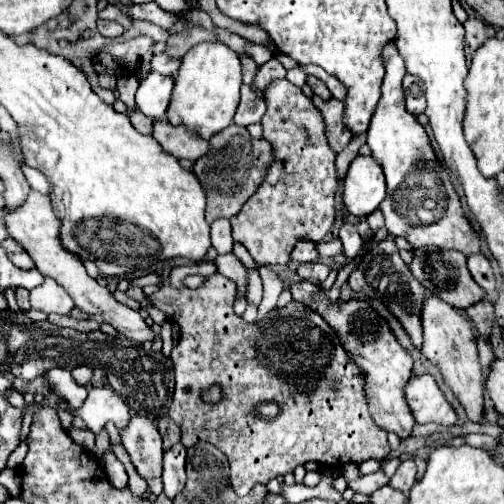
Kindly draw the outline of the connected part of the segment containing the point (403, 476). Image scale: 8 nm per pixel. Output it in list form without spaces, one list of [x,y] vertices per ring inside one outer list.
[[[410,458],[410,460],[404,460],[404,462],[398,466],[396,474],[390,478],[390,486],[392,486],[394,490],[400,490],[400,492],[408,494],[410,488],[414,486],[414,482],[416,482],[416,464],[414,464],[414,460]]]

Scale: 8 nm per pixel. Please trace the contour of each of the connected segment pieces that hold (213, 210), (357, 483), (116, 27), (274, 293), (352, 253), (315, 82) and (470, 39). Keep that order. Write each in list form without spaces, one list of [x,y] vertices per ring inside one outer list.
[[[230,124],[226,130],[216,134],[216,138],[212,138],[210,142],[208,154],[200,156],[192,166],[192,172],[206,190],[206,222],[212,224],[216,218],[232,218],[236,212],[240,212],[244,200],[248,200],[254,194],[254,190],[262,184],[266,168],[270,164],[270,144],[266,140],[254,140],[244,126]]]
[[[382,468],[372,474],[364,475],[358,480],[347,481],[348,486],[356,493],[370,495],[378,488],[389,483],[389,478],[384,474]]]
[[[100,20],[100,22],[98,22],[98,30],[100,30],[100,34],[106,36],[106,38],[118,38],[118,36],[122,36],[122,32],[124,32],[124,28],[122,28],[118,22],[110,22],[110,20]]]
[[[262,266],[258,268],[262,284],[264,284],[264,298],[258,306],[258,318],[266,318],[274,308],[276,308],[276,300],[280,296],[280,292],[284,290],[284,282],[278,278],[278,274],[270,268],[270,266]]]
[[[345,221],[339,230],[339,238],[342,242],[345,256],[349,260],[354,259],[359,254],[364,242],[355,225],[350,221]]]
[[[308,76],[306,82],[308,82],[308,86],[312,88],[312,92],[314,92],[316,96],[320,96],[320,98],[324,98],[324,100],[328,100],[328,98],[332,96],[332,94],[328,92],[328,88],[326,88],[326,86],[316,78],[316,76]]]
[[[468,18],[464,22],[464,28],[466,28],[466,42],[468,42],[470,50],[478,50],[482,46],[482,42],[486,42],[488,38],[492,38],[496,34],[496,30],[480,18]]]

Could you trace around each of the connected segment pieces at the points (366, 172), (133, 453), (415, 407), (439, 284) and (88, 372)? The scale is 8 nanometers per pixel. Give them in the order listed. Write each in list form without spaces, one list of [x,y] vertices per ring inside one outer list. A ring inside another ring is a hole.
[[[358,156],[344,178],[342,200],[352,216],[372,214],[386,196],[386,182],[380,166],[372,156]]]
[[[134,416],[128,428],[120,434],[126,452],[138,474],[146,480],[158,478],[162,474],[162,438],[156,424],[150,418]]]
[[[430,374],[410,378],[408,386],[404,388],[406,402],[412,410],[412,416],[418,424],[442,424],[442,426],[452,426],[456,424],[456,414],[440,388],[436,386],[434,378]]]
[[[430,246],[430,248],[418,248],[418,250],[414,250],[414,260],[410,264],[410,270],[422,282],[422,286],[428,292],[436,294],[440,300],[448,302],[454,308],[466,310],[472,304],[476,304],[476,302],[480,302],[480,300],[486,298],[484,288],[480,288],[474,282],[472,274],[466,268],[466,256],[460,254],[460,252],[454,252],[454,250],[450,250],[450,252],[448,250],[436,250],[434,246]]]
[[[83,364],[82,366],[74,368],[73,377],[79,385],[85,386],[91,380],[93,373],[94,368]],[[79,371],[81,371],[81,373]]]

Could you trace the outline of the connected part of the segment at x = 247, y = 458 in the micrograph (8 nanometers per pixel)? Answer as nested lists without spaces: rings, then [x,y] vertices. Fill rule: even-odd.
[[[218,272],[212,274],[210,278],[206,278],[206,282],[200,288],[196,288],[196,290],[190,290],[190,288],[172,288],[170,284],[164,284],[156,292],[146,294],[146,298],[156,308],[160,308],[168,318],[172,318],[180,326],[180,340],[178,340],[178,344],[172,350],[176,390],[174,390],[174,398],[172,398],[172,406],[170,406],[168,416],[180,426],[180,430],[182,430],[182,444],[186,448],[190,448],[190,446],[198,444],[200,440],[204,440],[204,442],[214,444],[218,450],[222,450],[228,456],[228,462],[230,462],[230,482],[232,482],[232,488],[234,488],[234,492],[238,496],[246,496],[256,484],[268,484],[268,480],[276,478],[278,474],[294,472],[296,466],[304,466],[310,460],[318,462],[322,466],[328,466],[328,468],[330,466],[332,468],[342,468],[348,462],[360,464],[360,462],[370,460],[370,458],[382,462],[390,454],[386,432],[380,430],[374,424],[374,420],[372,420],[372,416],[368,412],[368,400],[366,400],[366,394],[364,394],[364,376],[362,376],[362,370],[352,362],[352,358],[348,358],[348,352],[340,346],[340,338],[334,334],[334,330],[328,326],[328,322],[324,322],[324,318],[320,314],[308,312],[308,308],[302,306],[300,302],[290,302],[286,308],[274,310],[266,320],[256,322],[256,324],[248,324],[248,322],[244,322],[242,318],[238,318],[234,314],[233,305],[235,296],[236,285]],[[216,384],[224,388],[224,400],[220,400],[216,404],[204,402],[202,400],[202,392],[208,390],[210,386],[216,386]]]

